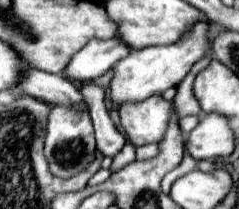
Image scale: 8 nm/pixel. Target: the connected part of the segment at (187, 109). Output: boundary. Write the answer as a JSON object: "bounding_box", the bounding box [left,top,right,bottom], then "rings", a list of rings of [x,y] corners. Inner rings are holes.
{"bounding_box":[174,57,212,117],"rings":[[[204,57],[200,59],[198,63],[194,63],[194,67],[190,69],[190,73],[182,79],[182,83],[178,85],[178,93],[174,97],[174,103],[176,103],[176,111],[178,111],[178,117],[186,117],[186,115],[202,115],[202,109],[200,109],[200,103],[194,99],[192,95],[192,83],[196,79],[196,75],[208,67],[208,61],[212,61],[210,57]]]}

